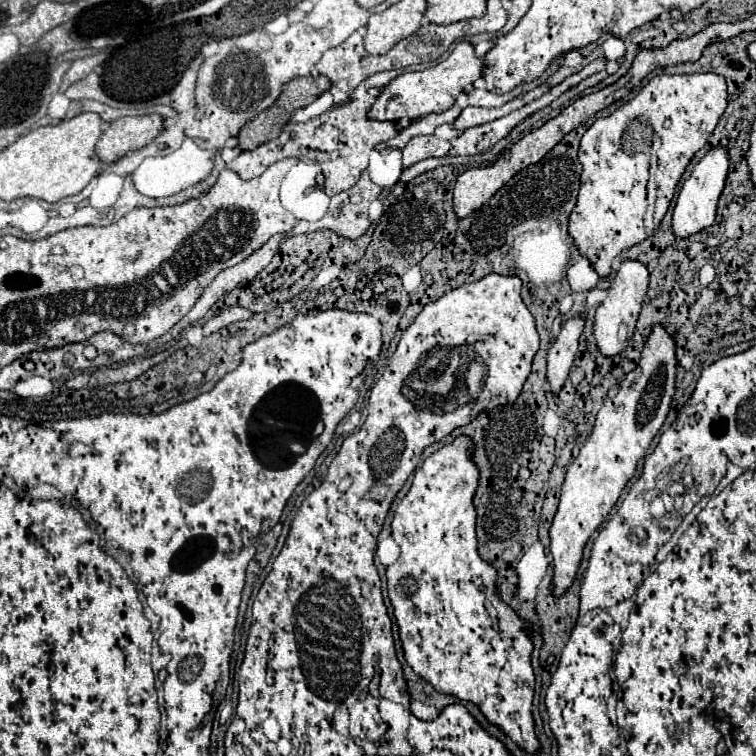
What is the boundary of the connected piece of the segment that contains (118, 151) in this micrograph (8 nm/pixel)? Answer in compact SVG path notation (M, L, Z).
M161 115L121 117L103 131L95 151L103 163L111 163L121 159L129 151L149 145L161 131L163 131Z

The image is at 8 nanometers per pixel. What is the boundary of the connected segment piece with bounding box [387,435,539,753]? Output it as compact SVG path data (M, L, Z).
M461 435L451 445L445 445L427 457L423 467L415 471L409 493L399 503L391 521L393 539L399 543L401 555L387 567L387 593L395 609L399 637L411 669L439 693L451 693L461 701L479 705L493 725L499 725L519 747L533 753L539 749L531 715L535 689L535 675L531 667L533 643L527 635L527 623L495 595L495 567L483 561L477 553L477 513L473 507L473 495L479 483L479 469L471 461L469 453L471 439Z

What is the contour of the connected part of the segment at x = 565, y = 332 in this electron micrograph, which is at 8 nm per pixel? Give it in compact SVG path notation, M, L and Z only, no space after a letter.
M583 317L569 319L557 335L555 345L551 345L551 349L547 351L547 385L551 393L561 391L563 383L567 381L569 369L577 355L577 343L583 331L583 323Z

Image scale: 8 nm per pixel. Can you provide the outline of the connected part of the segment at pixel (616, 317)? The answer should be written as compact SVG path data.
M623 261L617 277L609 289L609 295L605 297L605 301L599 305L597 313L595 313L595 341L597 341L597 349L601 351L601 355L605 357L613 357L619 355L631 341L633 331L635 331L635 323L637 317L641 313L641 305L647 293L647 285L649 285L649 271L643 263L639 261Z

